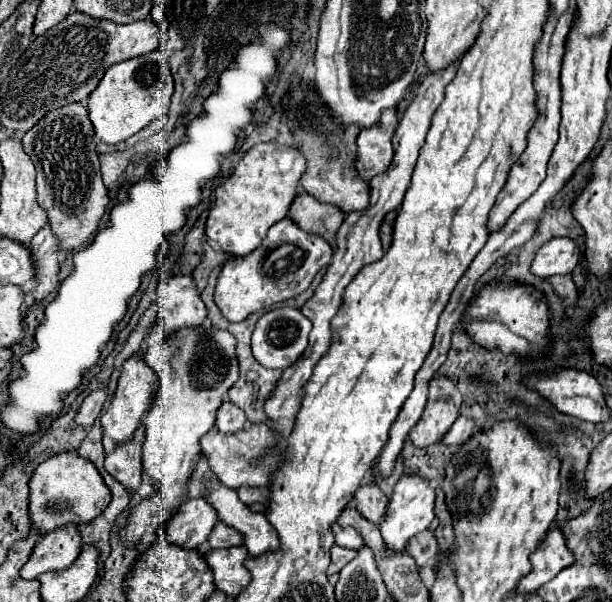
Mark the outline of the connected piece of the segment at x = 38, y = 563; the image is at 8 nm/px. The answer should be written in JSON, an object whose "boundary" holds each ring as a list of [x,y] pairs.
{"boundary":[[[76,525],[54,529],[50,533],[44,533],[28,563],[22,567],[20,575],[22,579],[36,579],[46,571],[62,571],[68,569],[82,549],[82,537]]]}

